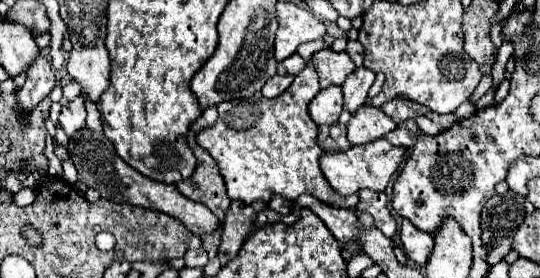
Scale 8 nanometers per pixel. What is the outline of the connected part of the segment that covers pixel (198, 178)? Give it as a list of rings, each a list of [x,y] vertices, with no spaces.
[[[189,131],[187,143],[197,157],[197,169],[191,175],[191,179],[177,183],[177,189],[187,199],[207,205],[215,215],[219,215],[219,219],[223,219],[225,211],[231,205],[231,199],[225,193],[223,175],[219,173],[219,167],[217,167],[215,159],[203,147],[197,145],[195,137],[197,137],[197,131]]]

